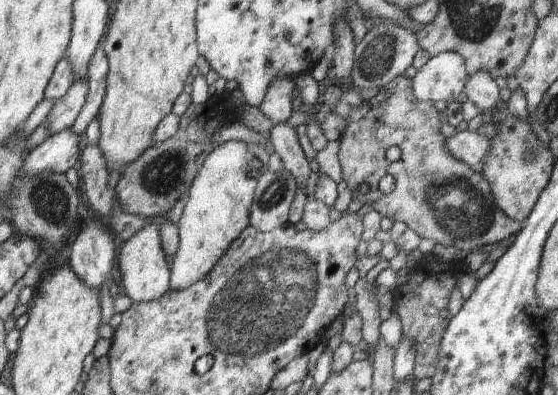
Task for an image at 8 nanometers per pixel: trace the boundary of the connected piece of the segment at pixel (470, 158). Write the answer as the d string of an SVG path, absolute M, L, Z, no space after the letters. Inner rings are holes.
M465 130L447 138L445 147L455 159L467 163L474 171L480 172L483 157L489 155L491 141L487 135L481 135L478 131Z

